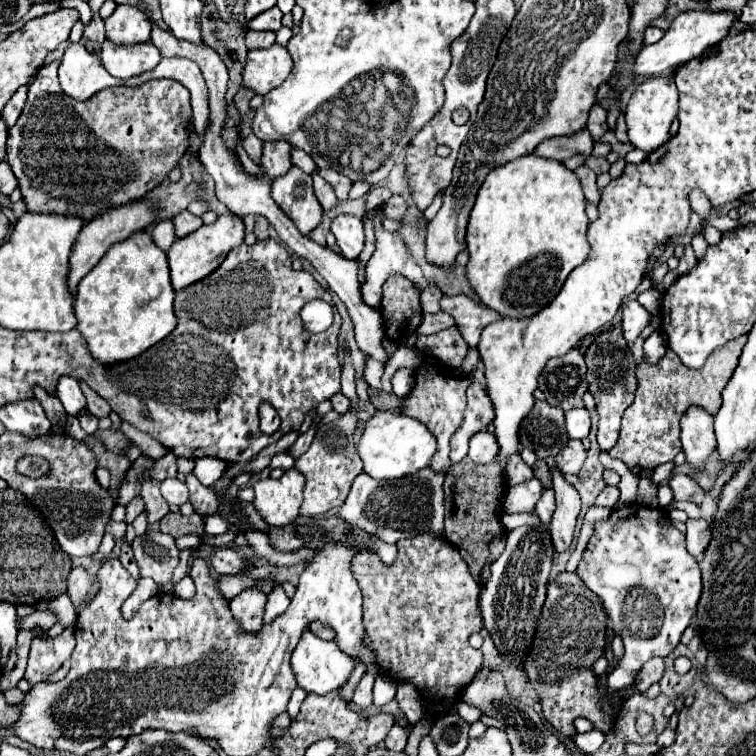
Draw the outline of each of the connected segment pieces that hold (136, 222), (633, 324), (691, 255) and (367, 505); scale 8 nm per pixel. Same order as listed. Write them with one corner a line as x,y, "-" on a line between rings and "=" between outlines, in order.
137,200
137,202
131,202
131,204
125,204
125,206
119,206
119,208
111,208
107,210
105,214
101,214
99,218
93,218
91,222
87,222
83,226
83,230
79,232
73,248
71,248
71,256
69,256
69,274
67,274
67,286
69,286
69,292
71,296
75,296
75,288
77,288
77,282
103,258
103,254
117,242
129,238
133,232
137,230
145,230
155,218
155,212
153,208
145,202
145,200
=
637,300
625,302
625,306
623,306
623,338
627,342
633,342
635,338
639,338
639,334
649,324
649,320
651,320
651,316
=
687,245
684,251
684,255
679,259
679,266
677,270
692,270
698,260
691,245
=
431,468
395,482
379,482
367,474
359,474
353,480
351,492
339,510
339,516
389,544
419,534
435,534
435,538
447,540
443,530
443,476
445,474
435,474

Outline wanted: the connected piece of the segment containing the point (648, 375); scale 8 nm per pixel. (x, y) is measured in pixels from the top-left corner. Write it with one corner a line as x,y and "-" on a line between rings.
739,336
727,342
725,346
721,346
719,350
711,352
711,356
707,358
701,370
687,368
679,360
679,356
669,348
667,348
667,354
659,358
657,364
649,364
647,360
637,364
635,400
623,414
619,440
609,450
609,456
623,460
629,468
639,466
645,470
653,470
661,464
671,462
681,450
678,437
681,414
691,406
701,406
703,410
717,414
721,406
721,392
737,366
737,360
745,342
747,342
747,336

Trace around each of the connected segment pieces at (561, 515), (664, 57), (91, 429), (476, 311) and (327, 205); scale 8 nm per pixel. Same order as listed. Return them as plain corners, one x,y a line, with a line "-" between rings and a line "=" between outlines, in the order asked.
551,468
551,478
553,478
553,490
557,498
557,510
553,514
553,522
549,526
553,546
557,552
563,552
571,546
573,540
573,530
575,522
581,510
581,500
577,490
565,480
559,468
=
687,10
681,12
671,28
665,32
665,36
655,42
655,44
645,44
639,54
633,60
633,76
657,76
657,74
665,74
677,66
681,66
683,62
691,60
691,58
699,58
703,56
703,52
721,42
721,38
727,36
731,22
735,20
735,16
731,12
707,12
707,10
=
86,409
79,412
80,426
88,434
92,435
98,428
98,418
90,414
=
457,294
457,296
443,296
441,298
441,310
451,314
455,318
455,324
465,338
469,346
477,346
481,330
491,324
501,320
503,316
489,306
483,306
483,302
477,302
469,298
467,294
=
313,172
313,182
315,182
315,196
317,196
319,204
323,206
323,210
329,212
331,208
335,208
337,198
335,198
333,186
329,182
325,182
317,172

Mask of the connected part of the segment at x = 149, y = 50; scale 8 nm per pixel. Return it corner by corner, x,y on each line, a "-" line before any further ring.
103,42
101,60
105,70
117,78
131,78
145,70
157,66
161,54
151,42
141,42
139,46
115,46
113,42

